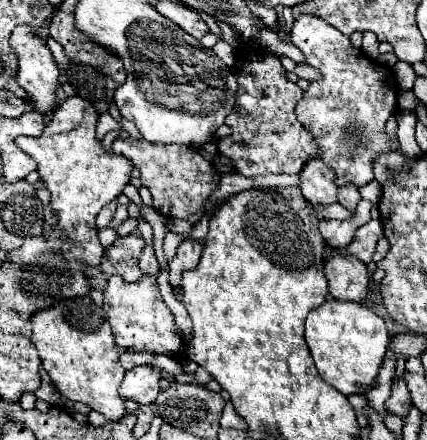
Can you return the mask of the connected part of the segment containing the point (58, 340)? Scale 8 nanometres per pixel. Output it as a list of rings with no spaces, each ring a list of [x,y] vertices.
[[[76,298],[66,300],[66,306],[60,304],[34,314],[30,318],[34,328],[32,342],[38,350],[44,370],[48,372],[54,386],[64,398],[84,402],[92,410],[100,412],[108,422],[114,422],[126,414],[124,398],[118,392],[124,378],[124,368],[118,362],[116,344],[106,314],[100,310],[100,322],[90,326],[86,324],[86,320],[90,320],[94,310],[100,308],[94,306],[90,298]]]

